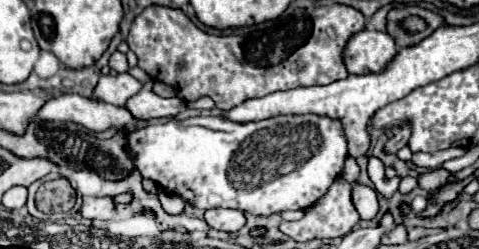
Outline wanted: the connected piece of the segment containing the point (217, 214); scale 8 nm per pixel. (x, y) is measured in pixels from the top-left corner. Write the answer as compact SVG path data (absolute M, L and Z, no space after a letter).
M209 209L205 211L205 221L217 231L239 231L245 225L245 213L237 209Z

